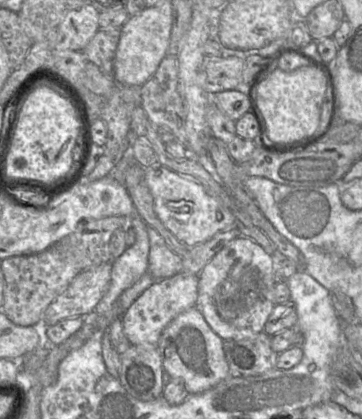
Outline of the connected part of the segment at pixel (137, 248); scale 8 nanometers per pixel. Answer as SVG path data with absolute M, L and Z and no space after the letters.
M135 216L131 226L135 231L135 243L121 256L113 259L109 289L93 311L98 315L108 312L121 294L148 271L150 251L148 225L139 216Z

